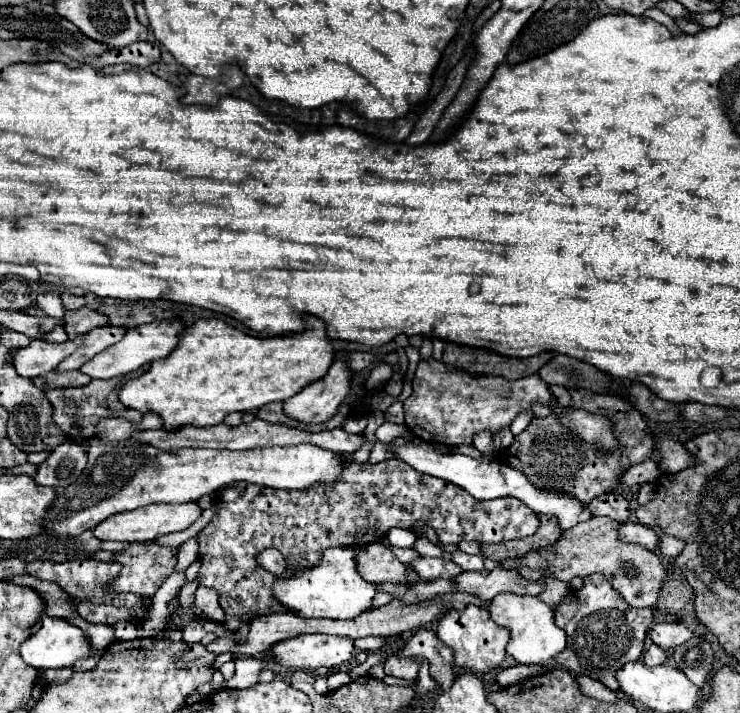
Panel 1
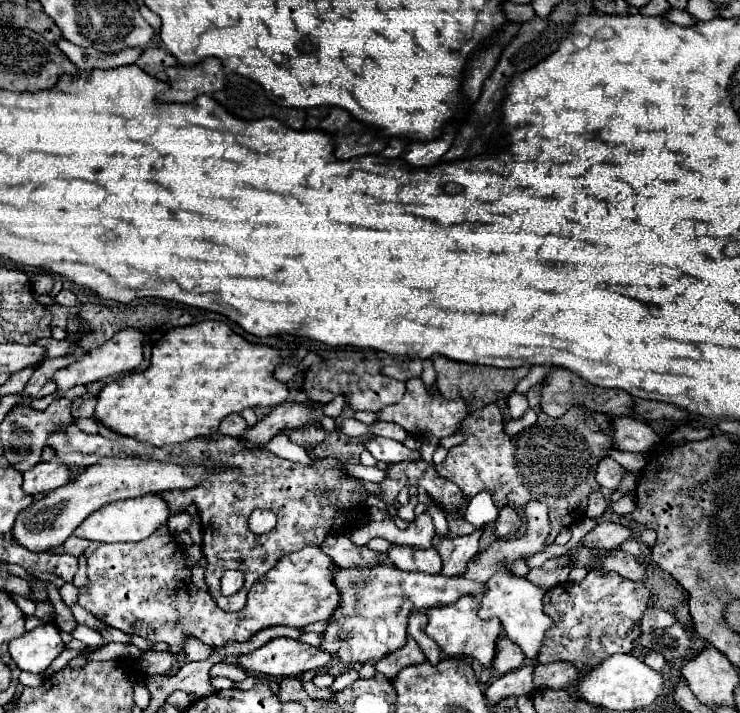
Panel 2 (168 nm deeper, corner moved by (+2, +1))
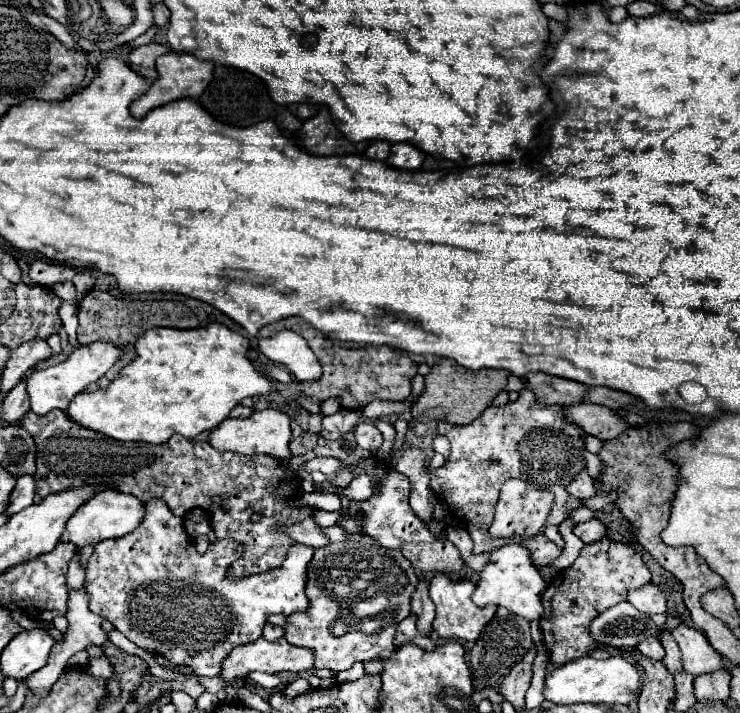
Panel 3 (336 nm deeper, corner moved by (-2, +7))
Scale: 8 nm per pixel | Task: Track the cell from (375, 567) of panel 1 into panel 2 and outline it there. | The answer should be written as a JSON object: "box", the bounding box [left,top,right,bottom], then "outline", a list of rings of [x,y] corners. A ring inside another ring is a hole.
{"box":[320,536,378,568],"outline":[[[326,536],[324,542],[320,544],[322,552],[328,554],[332,558],[334,564],[338,566],[344,566],[344,568],[350,568],[350,566],[362,566],[362,568],[368,568],[372,564],[378,564],[378,552],[372,552],[368,550],[366,546],[358,548],[354,546],[348,536]]]}

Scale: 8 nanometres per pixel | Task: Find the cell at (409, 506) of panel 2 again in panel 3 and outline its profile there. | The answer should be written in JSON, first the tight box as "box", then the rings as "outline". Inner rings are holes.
{"box":[332,458,436,550],"outline":[[[372,458],[370,460],[366,460],[366,462],[362,462],[358,468],[342,468],[340,472],[338,472],[338,476],[334,478],[334,482],[332,484],[336,484],[336,486],[340,486],[340,488],[346,488],[348,484],[350,484],[350,480],[354,478],[354,476],[358,476],[358,474],[362,474],[362,472],[368,472],[370,476],[384,476],[384,482],[380,484],[380,492],[378,494],[374,494],[370,500],[366,500],[366,502],[352,502],[350,504],[350,508],[348,508],[348,512],[354,516],[354,514],[364,514],[364,530],[366,530],[366,534],[368,536],[372,536],[378,544],[382,544],[384,548],[390,548],[390,550],[402,550],[402,546],[404,544],[430,544],[430,542],[434,542],[436,540],[436,536],[428,530],[428,526],[424,524],[424,522],[420,522],[420,518],[416,518],[416,514],[412,512],[412,508],[410,508],[410,502],[408,502],[408,498],[410,498],[410,482],[408,482],[408,478],[404,478],[404,474],[400,474],[400,472],[396,472],[396,470],[392,470],[392,468],[384,468],[384,470],[374,470],[372,468]]]}

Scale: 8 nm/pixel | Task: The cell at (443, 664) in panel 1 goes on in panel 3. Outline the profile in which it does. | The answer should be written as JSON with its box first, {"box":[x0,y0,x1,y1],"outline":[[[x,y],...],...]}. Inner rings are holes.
{"box":[412,580,434,636],"outline":[[[420,580],[416,592],[412,594],[412,614],[418,618],[416,628],[424,636],[430,636],[432,620],[434,620],[434,602],[428,596],[428,582],[426,580]]]}

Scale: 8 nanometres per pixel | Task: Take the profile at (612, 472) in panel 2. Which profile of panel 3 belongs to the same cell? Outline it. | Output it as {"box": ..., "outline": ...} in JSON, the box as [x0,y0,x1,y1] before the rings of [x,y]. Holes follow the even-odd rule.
{"box":[584,452,604,480],"outline":[[[586,452],[584,454],[586,458],[586,472],[596,480],[596,478],[600,478],[600,470],[604,470],[604,466],[600,466],[600,458],[596,456],[596,454],[590,454],[590,452]]]}

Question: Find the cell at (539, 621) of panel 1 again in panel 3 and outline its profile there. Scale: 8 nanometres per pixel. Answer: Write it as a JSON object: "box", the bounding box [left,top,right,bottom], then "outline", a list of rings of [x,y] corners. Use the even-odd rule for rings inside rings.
{"box":[472,544,546,622],"outline":[[[508,544],[508,546],[502,546],[500,550],[494,550],[492,562],[478,576],[480,578],[476,584],[476,592],[472,596],[476,606],[480,606],[480,608],[484,608],[488,604],[504,606],[508,612],[522,616],[522,618],[528,618],[528,622],[542,618],[542,612],[544,612],[542,592],[546,588],[546,582],[538,574],[538,568],[530,560],[530,554],[524,546]]]}

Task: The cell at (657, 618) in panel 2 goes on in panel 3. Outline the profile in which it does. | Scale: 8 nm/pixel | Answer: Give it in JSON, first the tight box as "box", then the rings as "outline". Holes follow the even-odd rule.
{"box":[628,584,666,614],"outline":[[[656,584],[628,592],[628,602],[644,614],[666,614],[666,598]]]}

